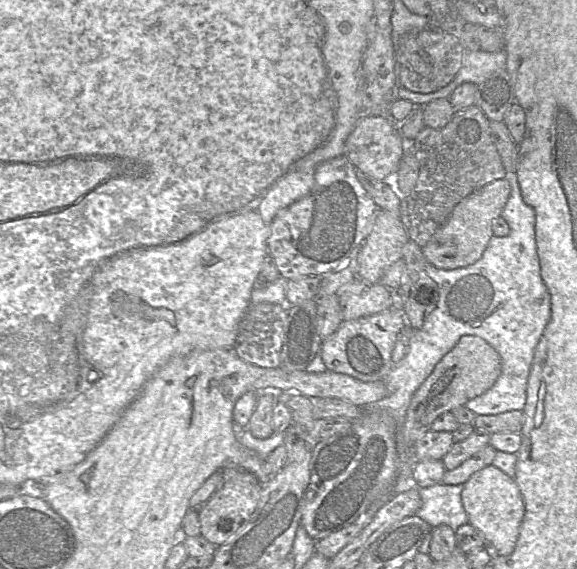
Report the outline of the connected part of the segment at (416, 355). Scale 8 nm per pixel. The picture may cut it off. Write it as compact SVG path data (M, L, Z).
M506 172L510 195L501 216L510 228L505 237L492 236L481 258L474 264L452 270L438 269L426 263L424 271L438 288L438 302L419 329L411 329L407 354L383 379L387 395L362 411L388 413L397 426L396 449L399 490L411 483L415 460L405 442L401 427L415 391L430 375L435 365L462 336L484 339L499 354L501 373L485 393L464 406L478 415L496 415L523 410L526 388L535 348L551 316L551 299L541 275L535 239L535 212L522 198L516 173Z

